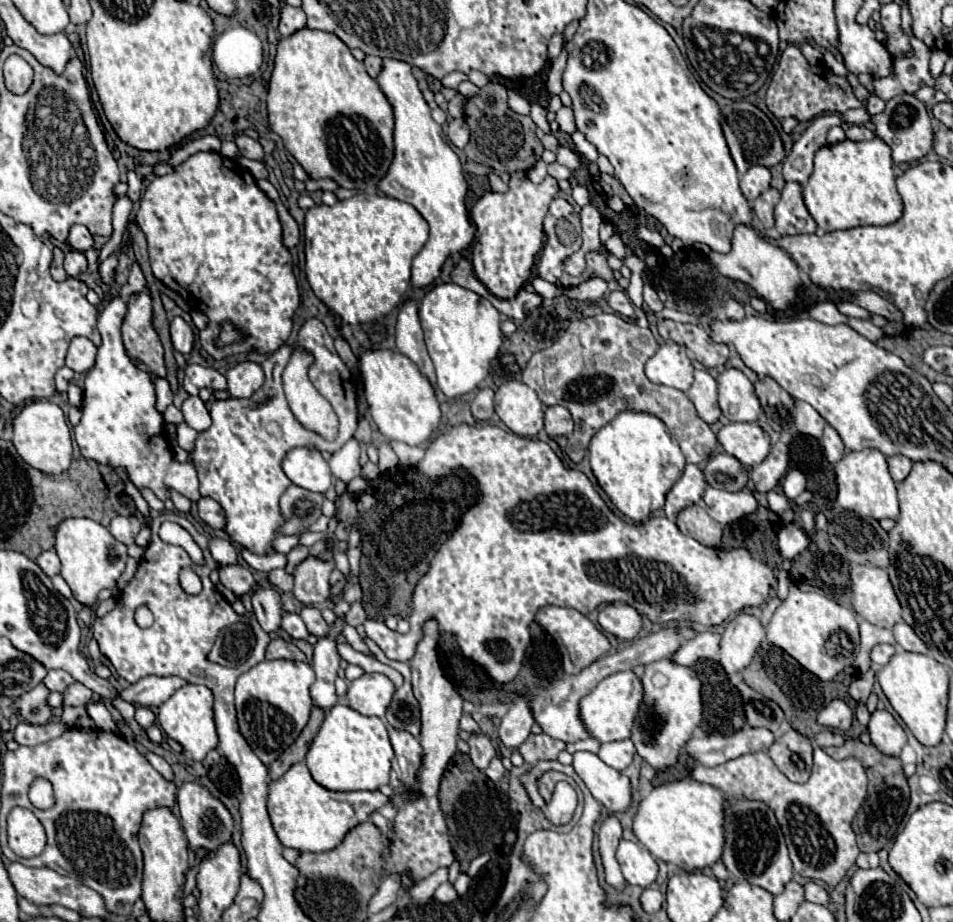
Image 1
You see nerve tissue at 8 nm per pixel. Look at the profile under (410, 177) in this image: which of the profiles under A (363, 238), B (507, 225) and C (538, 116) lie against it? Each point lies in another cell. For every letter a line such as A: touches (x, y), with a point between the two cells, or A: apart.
A: touches (422, 218)
B: touches (473, 227)
C: apart

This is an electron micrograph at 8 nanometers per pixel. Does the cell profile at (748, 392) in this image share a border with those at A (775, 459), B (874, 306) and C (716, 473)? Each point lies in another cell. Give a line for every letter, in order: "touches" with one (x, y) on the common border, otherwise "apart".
A: apart
B: apart
C: apart

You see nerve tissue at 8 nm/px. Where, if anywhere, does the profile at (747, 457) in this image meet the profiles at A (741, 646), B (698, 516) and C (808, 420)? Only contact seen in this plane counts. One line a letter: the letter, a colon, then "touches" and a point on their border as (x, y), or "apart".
A: apart
B: apart
C: apart

